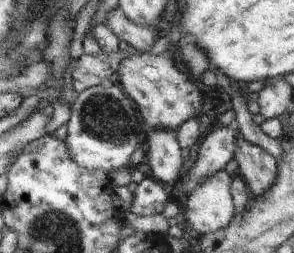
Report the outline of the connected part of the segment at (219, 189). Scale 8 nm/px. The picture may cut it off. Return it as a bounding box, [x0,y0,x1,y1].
[185,171,236,236]

